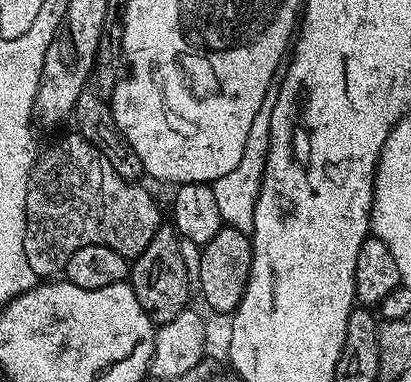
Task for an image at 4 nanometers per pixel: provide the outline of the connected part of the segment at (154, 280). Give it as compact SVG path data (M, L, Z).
M163 225L148 241L148 247L144 253L133 260L128 282L130 288L136 293L136 301L148 313L148 317L156 325L172 321L181 311L187 310L190 299L190 287L192 291L192 271L184 265L184 257L180 253L178 244L179 236L173 226Z

